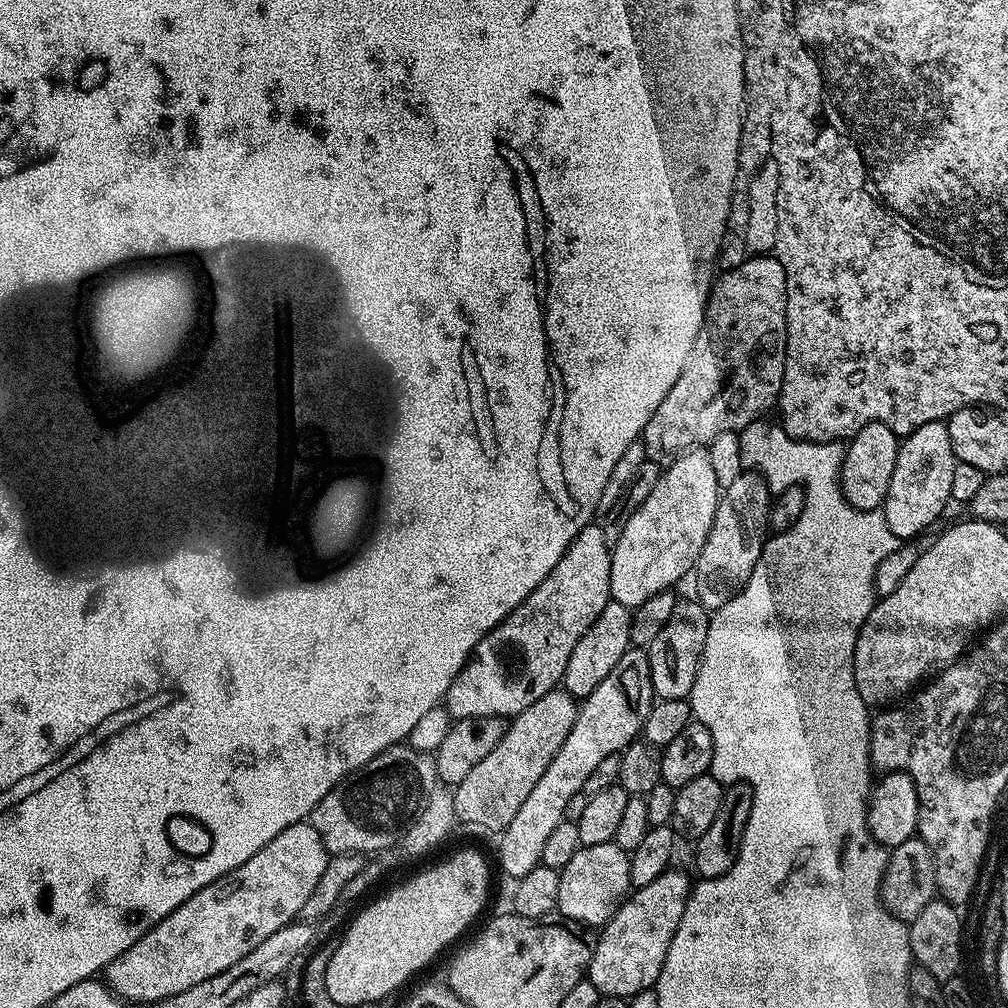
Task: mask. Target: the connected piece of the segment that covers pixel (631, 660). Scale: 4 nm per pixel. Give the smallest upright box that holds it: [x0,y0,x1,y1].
[499,647,654,878]

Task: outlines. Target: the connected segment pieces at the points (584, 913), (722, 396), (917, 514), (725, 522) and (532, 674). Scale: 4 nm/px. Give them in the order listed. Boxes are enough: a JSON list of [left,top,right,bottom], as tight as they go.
[[556,842,633,926],[670,254,788,449],[882,420,958,542],[694,470,773,610],[442,522,612,721]]

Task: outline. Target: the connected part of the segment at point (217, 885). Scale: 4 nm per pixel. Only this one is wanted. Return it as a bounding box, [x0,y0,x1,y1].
[106,822,330,1006]

